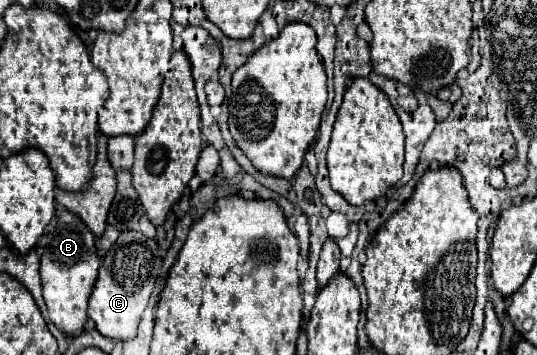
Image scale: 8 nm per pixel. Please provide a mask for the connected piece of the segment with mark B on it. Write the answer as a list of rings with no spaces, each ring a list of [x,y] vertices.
[[[62,211],[54,217],[54,221],[44,231],[44,251],[40,257],[40,275],[44,301],[48,305],[50,321],[66,335],[82,333],[86,323],[86,307],[88,297],[92,293],[92,285],[96,281],[96,273],[100,269],[100,257],[94,247],[92,231],[70,211]]]

